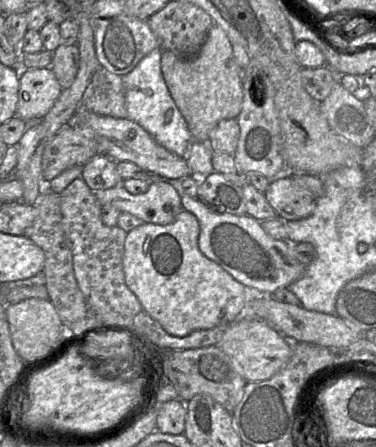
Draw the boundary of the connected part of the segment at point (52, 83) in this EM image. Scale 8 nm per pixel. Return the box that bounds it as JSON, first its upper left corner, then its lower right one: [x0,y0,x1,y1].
[16,67,63,121]

